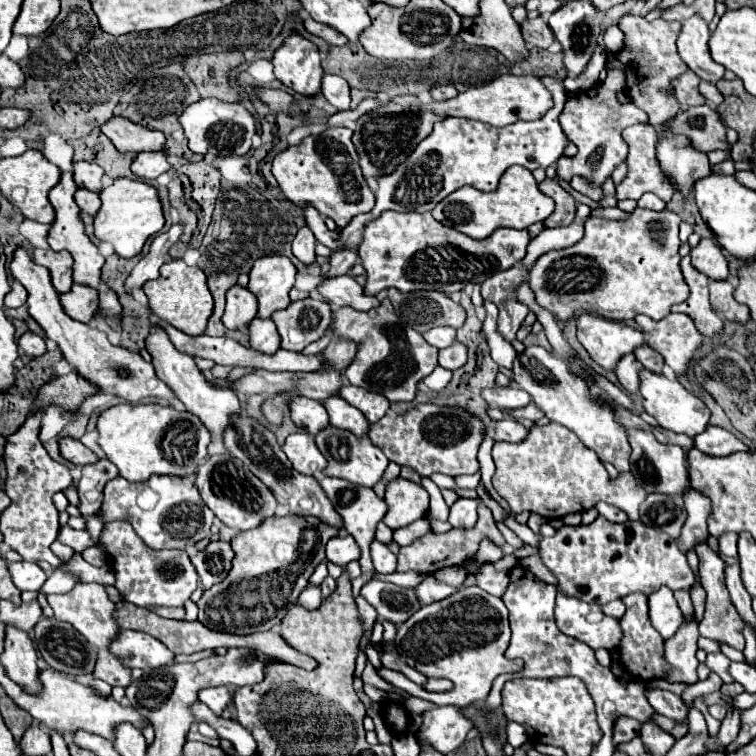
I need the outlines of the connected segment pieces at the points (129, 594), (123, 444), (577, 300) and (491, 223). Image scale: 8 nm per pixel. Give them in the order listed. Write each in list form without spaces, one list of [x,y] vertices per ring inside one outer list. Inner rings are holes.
[[[127,520],[107,522],[101,530],[99,544],[103,546],[105,554],[113,560],[115,572],[115,586],[121,592],[123,600],[135,606],[183,606],[185,600],[191,598],[199,584],[199,576],[195,566],[191,564],[185,550],[153,550],[149,548],[129,526]]]
[[[117,404],[105,410],[97,420],[99,440],[105,458],[113,462],[129,482],[145,482],[153,474],[191,476],[207,456],[209,430],[193,414],[177,412],[161,404]]]
[[[635,208],[625,220],[607,220],[601,216],[587,218],[585,236],[577,244],[543,254],[531,268],[529,286],[535,292],[537,304],[551,310],[559,320],[571,318],[577,310],[587,310],[609,320],[631,320],[637,314],[645,314],[653,320],[665,318],[673,304],[689,296],[689,286],[679,268],[679,222],[681,218],[671,210],[653,212],[641,208]]]
[[[511,166],[501,176],[501,182],[495,192],[481,192],[475,190],[473,186],[463,186],[433,208],[433,216],[441,224],[451,226],[475,240],[483,240],[503,226],[525,230],[535,222],[543,222],[551,212],[553,212],[553,200],[539,192],[533,174],[523,166]]]

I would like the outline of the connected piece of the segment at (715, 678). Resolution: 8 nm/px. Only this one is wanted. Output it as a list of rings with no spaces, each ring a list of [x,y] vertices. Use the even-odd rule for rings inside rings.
[[[711,672],[704,681],[698,681],[694,685],[687,687],[681,698],[688,708],[691,708],[696,697],[718,691],[722,685],[722,679],[716,673]]]

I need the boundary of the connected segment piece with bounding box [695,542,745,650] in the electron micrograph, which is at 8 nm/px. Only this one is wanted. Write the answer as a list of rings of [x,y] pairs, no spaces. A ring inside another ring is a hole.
[[[699,542],[695,546],[695,552],[699,556],[699,578],[701,578],[701,586],[707,592],[707,606],[705,606],[705,616],[699,624],[699,634],[705,638],[711,638],[715,642],[725,642],[737,650],[745,648],[745,638],[743,638],[743,620],[739,618],[737,610],[731,604],[727,586],[725,586],[725,576],[723,576],[723,560],[709,548],[707,542]]]

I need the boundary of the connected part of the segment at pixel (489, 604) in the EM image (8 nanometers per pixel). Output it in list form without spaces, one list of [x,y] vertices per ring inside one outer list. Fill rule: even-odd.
[[[473,586],[417,610],[397,628],[395,648],[405,664],[419,670],[421,674],[429,678],[433,676],[451,680],[457,688],[457,706],[463,708],[471,702],[483,702],[499,674],[521,670],[523,662],[519,658],[505,658],[509,640],[511,630],[503,600],[493,598],[485,590]]]

